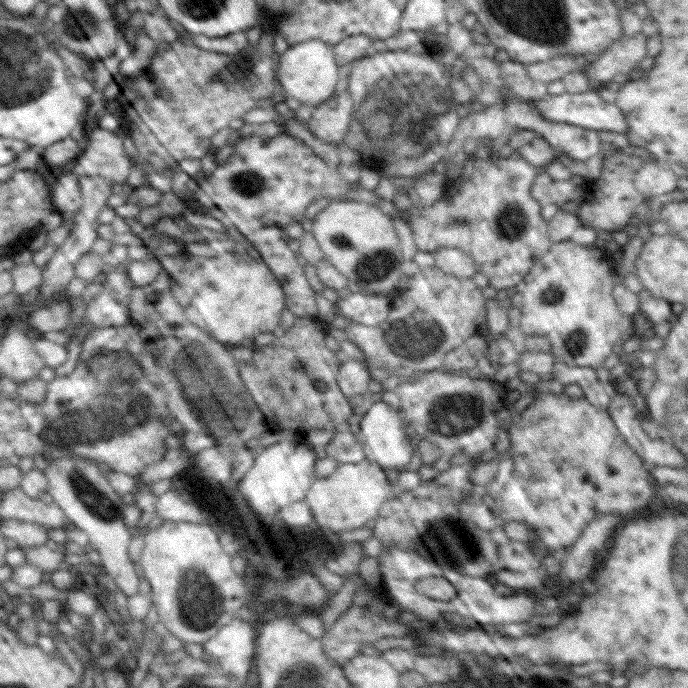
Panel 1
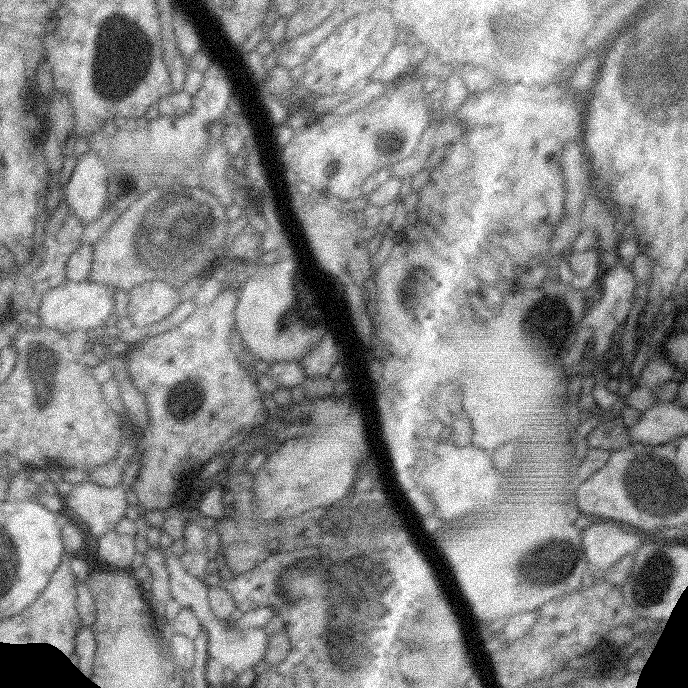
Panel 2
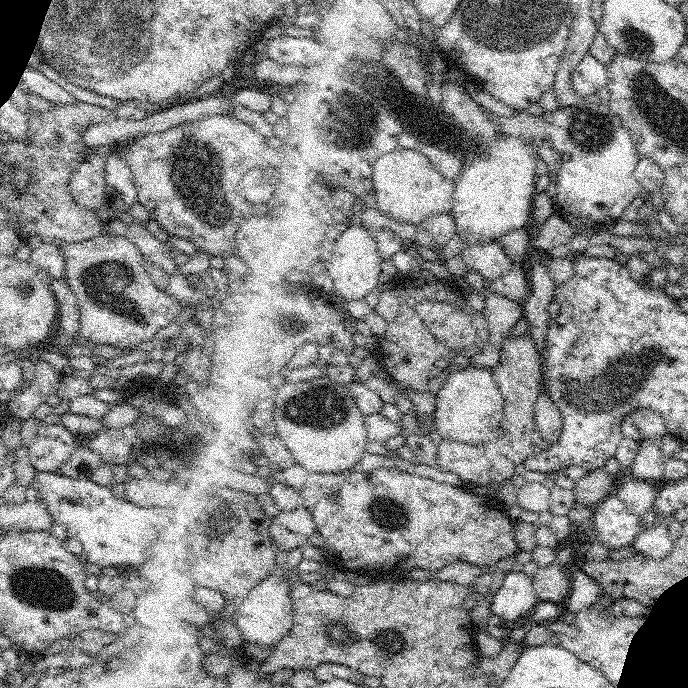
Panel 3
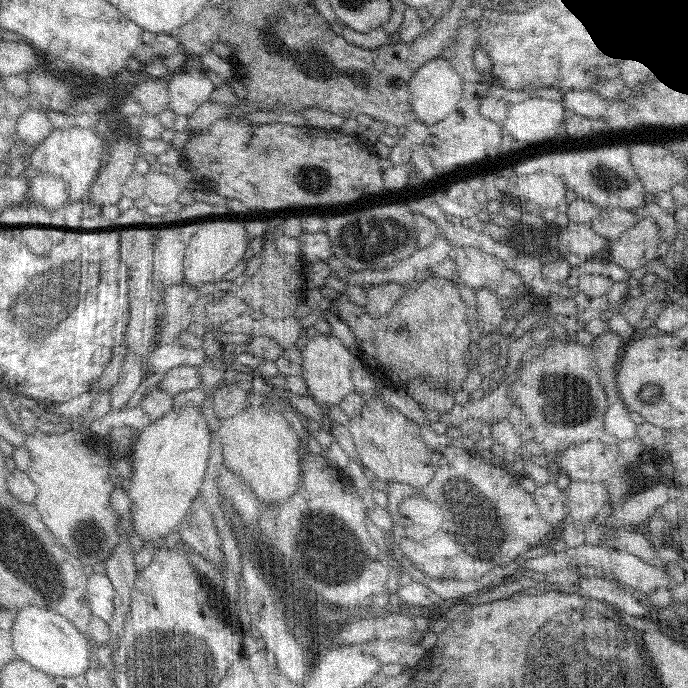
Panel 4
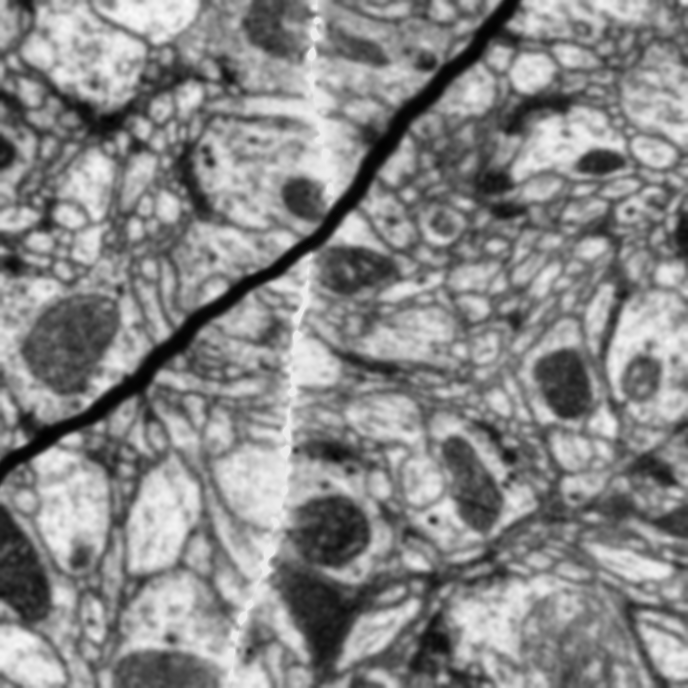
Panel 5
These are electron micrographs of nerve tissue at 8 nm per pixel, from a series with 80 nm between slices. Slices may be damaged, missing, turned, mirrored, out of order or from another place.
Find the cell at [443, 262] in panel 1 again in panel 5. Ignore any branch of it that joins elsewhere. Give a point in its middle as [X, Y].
[466, 276]

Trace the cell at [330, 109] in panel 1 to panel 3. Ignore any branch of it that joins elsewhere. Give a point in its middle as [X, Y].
[288, 530]

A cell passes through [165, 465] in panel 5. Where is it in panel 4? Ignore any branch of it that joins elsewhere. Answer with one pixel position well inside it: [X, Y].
[168, 464]

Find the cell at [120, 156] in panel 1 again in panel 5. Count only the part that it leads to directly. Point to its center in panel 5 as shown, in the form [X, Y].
[189, 95]

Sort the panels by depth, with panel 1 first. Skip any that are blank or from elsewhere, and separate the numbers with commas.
1, 2, 3, 4, 5

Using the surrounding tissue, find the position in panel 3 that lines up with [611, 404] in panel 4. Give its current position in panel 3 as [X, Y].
[61, 280]

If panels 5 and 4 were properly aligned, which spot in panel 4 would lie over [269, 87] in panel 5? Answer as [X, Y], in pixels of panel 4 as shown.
[276, 92]

